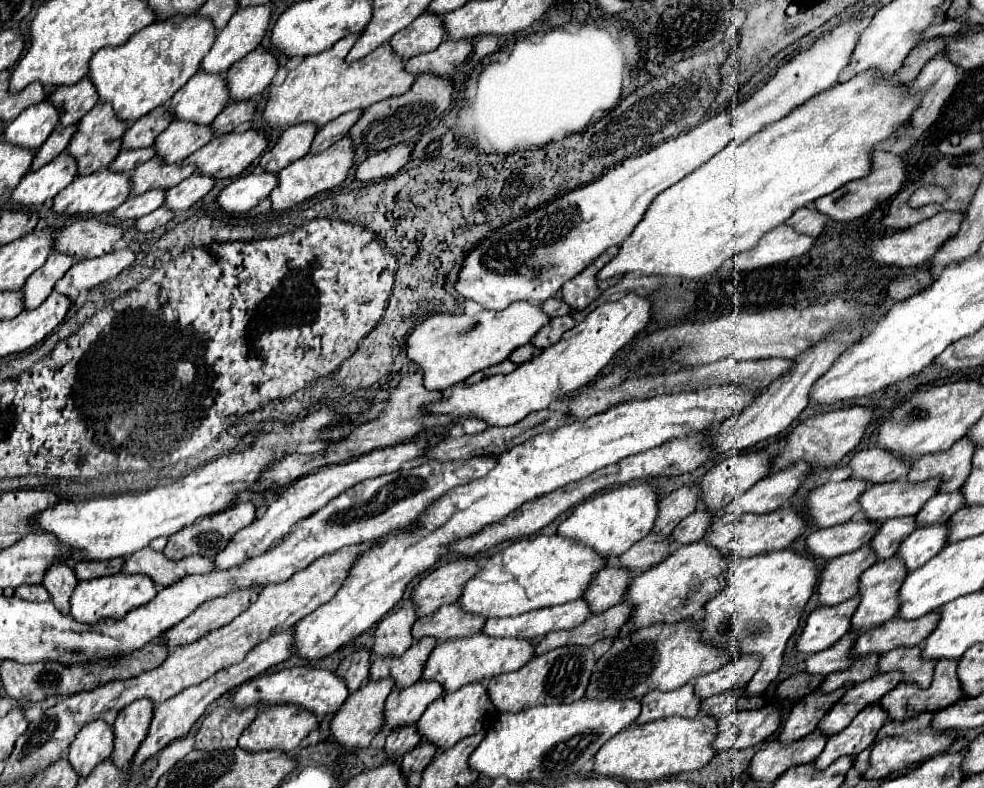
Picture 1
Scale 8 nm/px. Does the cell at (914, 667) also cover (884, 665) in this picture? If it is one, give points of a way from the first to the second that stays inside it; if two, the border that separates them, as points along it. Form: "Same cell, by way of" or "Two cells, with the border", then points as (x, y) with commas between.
Same cell, by way of (899, 665)

